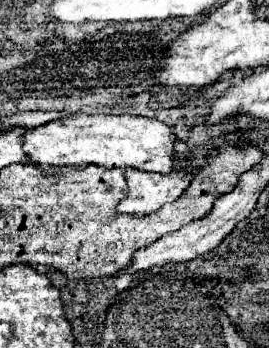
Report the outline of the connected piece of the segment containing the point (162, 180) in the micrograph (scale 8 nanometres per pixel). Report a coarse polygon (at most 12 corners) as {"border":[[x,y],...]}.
{"border":[[126,169],[118,213],[146,215],[176,201],[192,169],[168,175]]}

